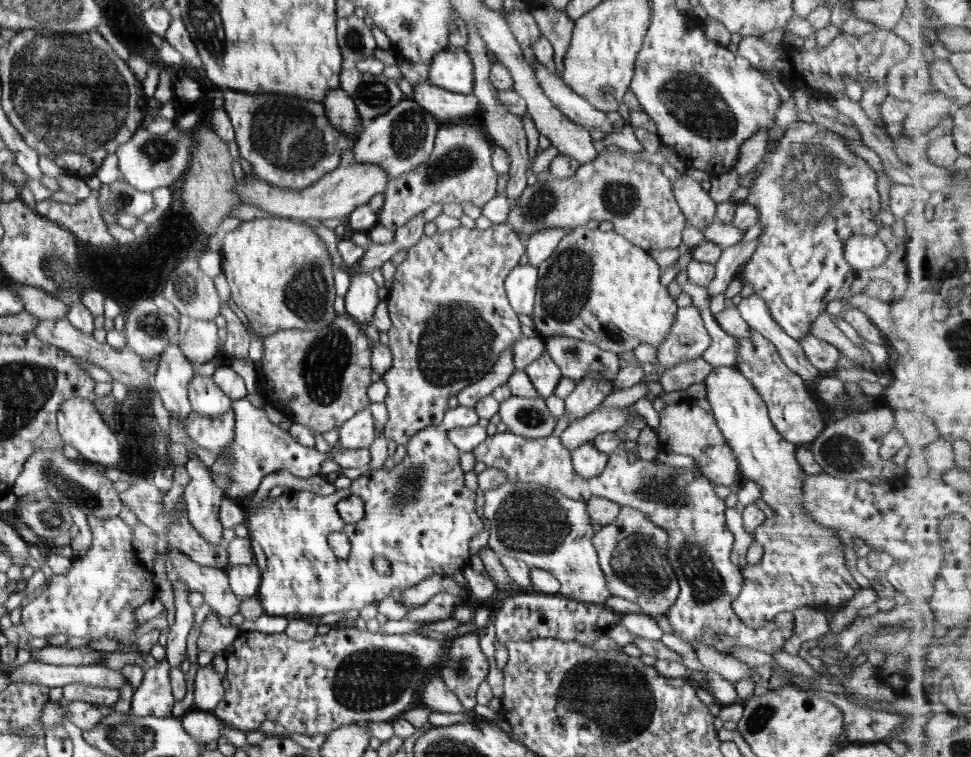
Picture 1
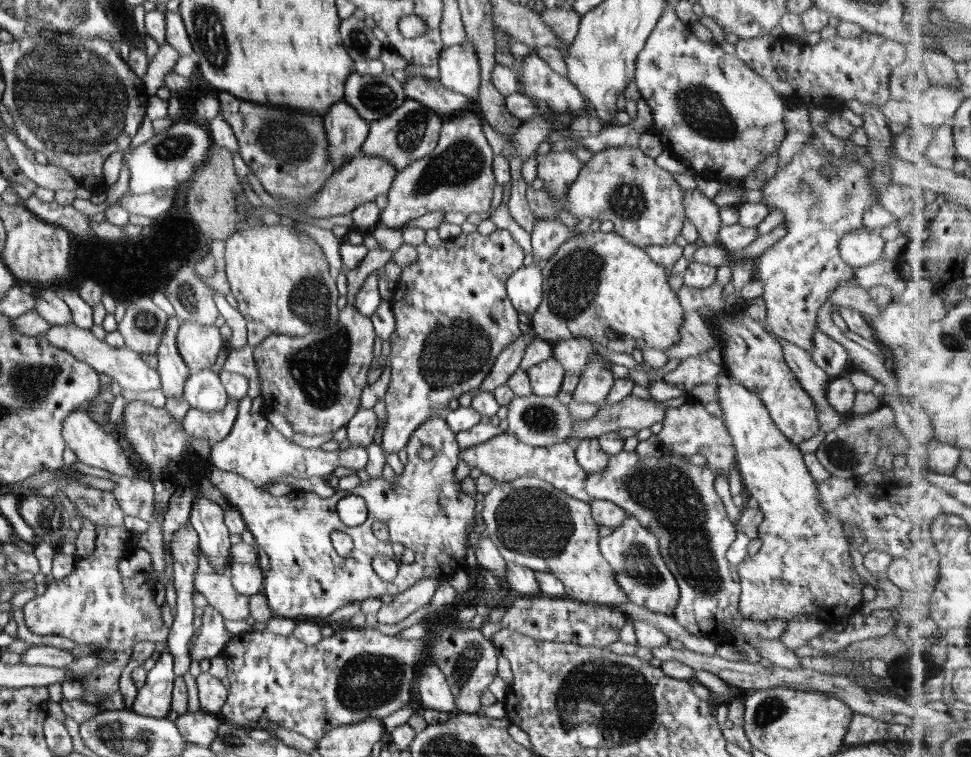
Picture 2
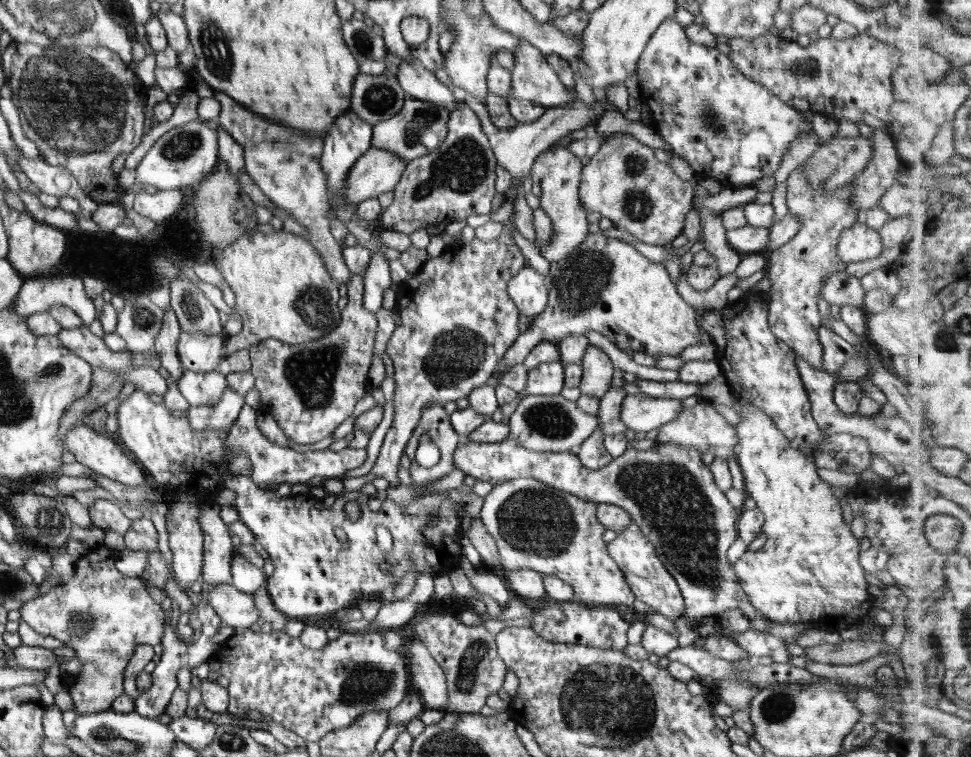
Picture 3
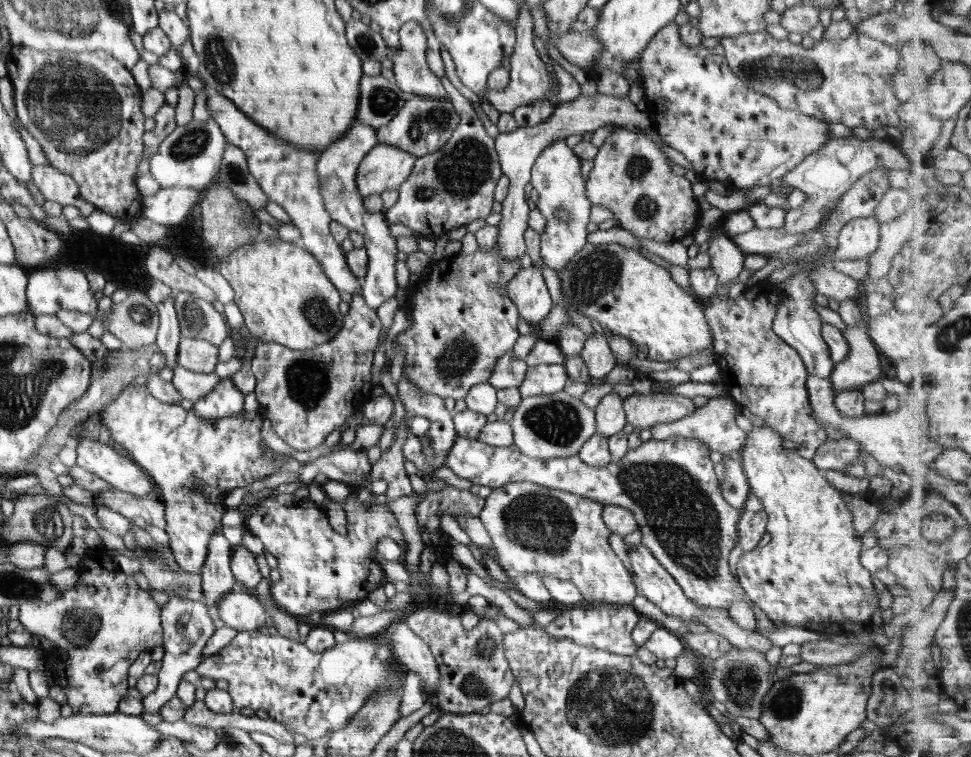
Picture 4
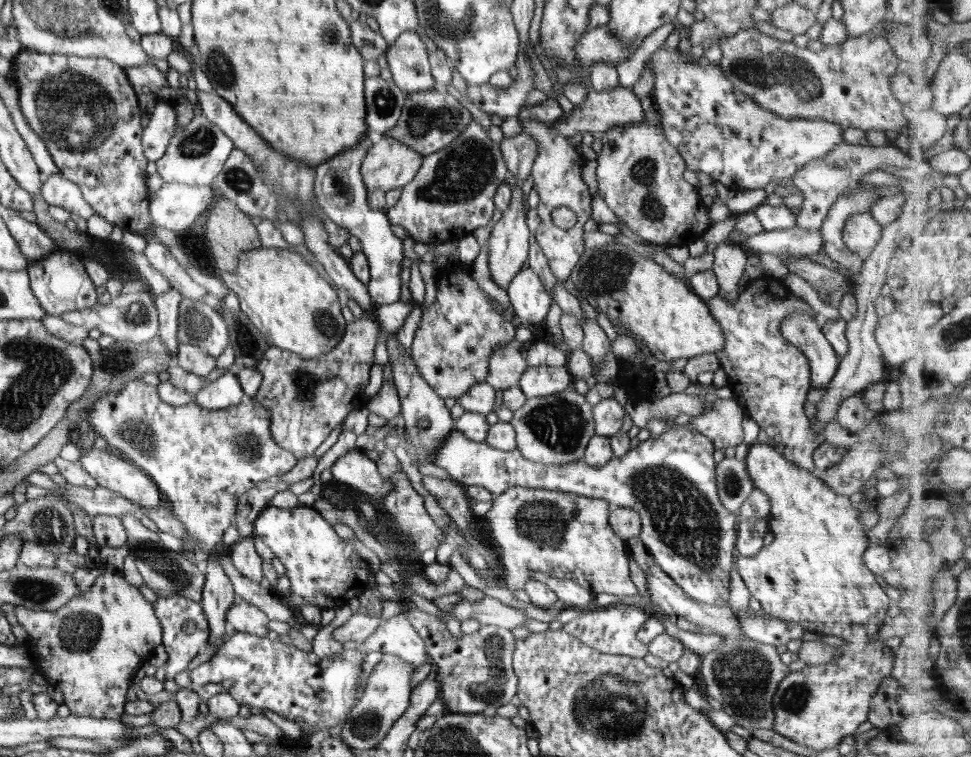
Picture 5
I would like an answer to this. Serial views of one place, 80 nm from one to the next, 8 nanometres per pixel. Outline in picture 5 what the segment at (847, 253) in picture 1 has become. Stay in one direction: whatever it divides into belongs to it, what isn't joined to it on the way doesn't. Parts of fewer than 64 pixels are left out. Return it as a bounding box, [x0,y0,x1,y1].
[842,212,882,256]

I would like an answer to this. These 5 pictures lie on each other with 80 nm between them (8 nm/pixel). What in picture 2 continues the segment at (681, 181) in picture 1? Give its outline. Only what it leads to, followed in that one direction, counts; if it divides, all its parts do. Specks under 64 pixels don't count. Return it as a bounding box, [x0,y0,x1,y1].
[683,188,723,247]

